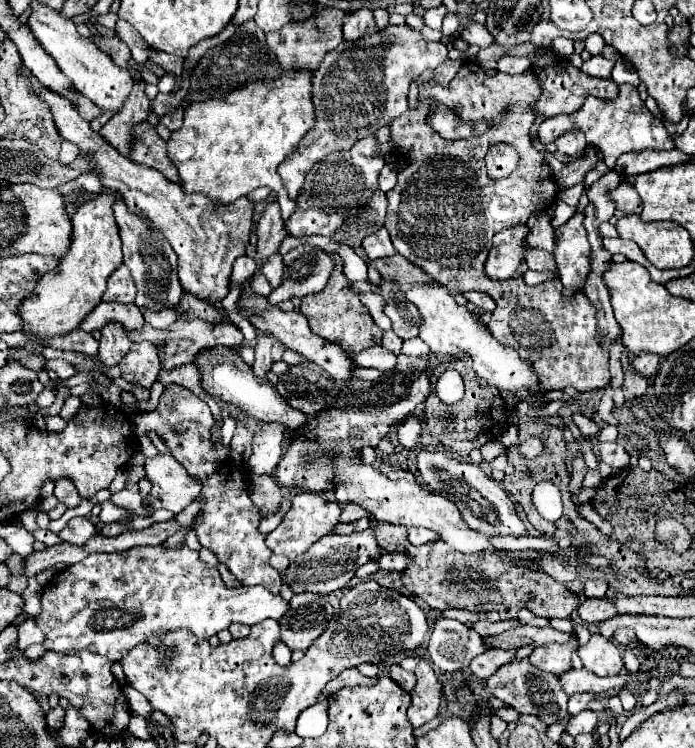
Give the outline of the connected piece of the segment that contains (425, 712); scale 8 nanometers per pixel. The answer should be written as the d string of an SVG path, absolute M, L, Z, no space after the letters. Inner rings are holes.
M416 657L416 687L410 691L412 695L412 705L408 709L408 719L414 727L422 727L428 723L432 717L438 715L440 703L442 703L442 685L424 659Z

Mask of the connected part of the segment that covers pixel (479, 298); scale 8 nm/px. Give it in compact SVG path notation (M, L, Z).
M470 291L470 293L466 293L466 299L468 299L468 303L472 303L472 305L474 305L476 309L480 309L480 311L488 311L488 313L492 313L494 307L496 307L496 303L494 303L488 295L478 293L478 291Z

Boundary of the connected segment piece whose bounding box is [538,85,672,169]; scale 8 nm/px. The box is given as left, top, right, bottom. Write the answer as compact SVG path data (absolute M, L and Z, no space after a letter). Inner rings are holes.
M620 85L620 95L612 101L588 97L584 101L584 107L580 107L580 111L576 111L572 115L556 115L552 119L544 119L544 123L538 129L538 137L540 137L542 145L548 145L548 143L554 143L564 133L574 131L574 129L580 129L586 133L586 141L596 145L602 151L604 163L610 169L614 167L616 159L628 151L644 151L644 149L666 151L666 149L672 149L672 137L666 131L664 123L658 121L648 111L648 107L642 103L642 99L638 95L638 89L632 85Z

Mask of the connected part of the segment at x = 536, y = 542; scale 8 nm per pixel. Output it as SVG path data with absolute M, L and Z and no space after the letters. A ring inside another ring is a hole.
M493 536L491 542L500 549L508 548L508 550L525 551L527 549L536 549L548 551L550 553L557 552L560 548L558 543L553 539L537 538L531 536L512 537L512 536Z

